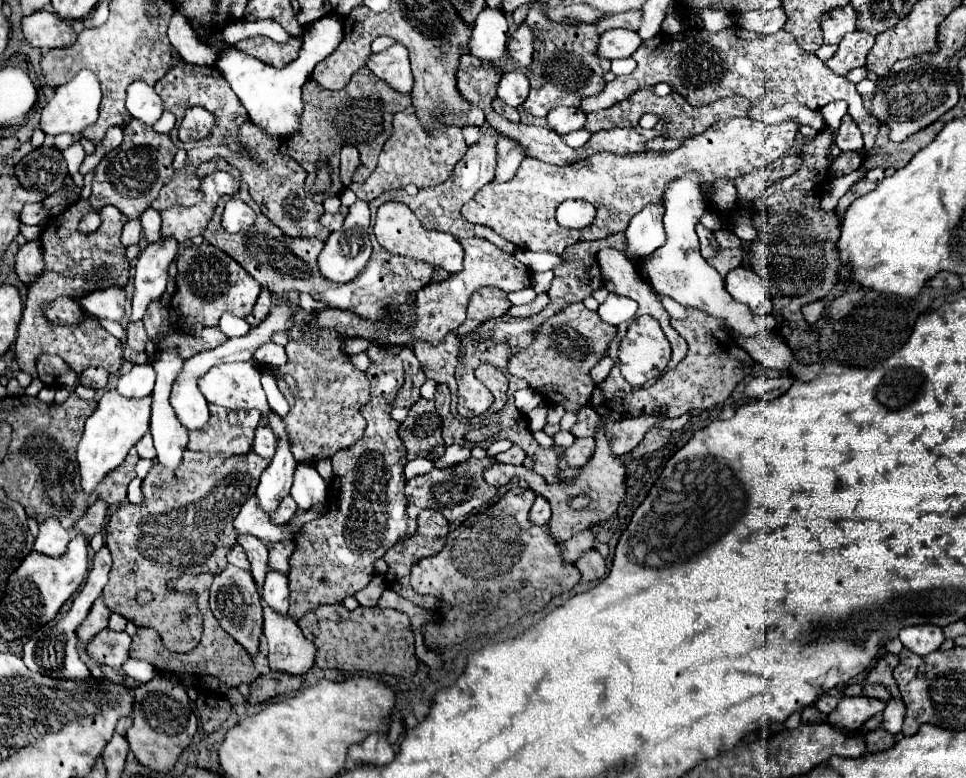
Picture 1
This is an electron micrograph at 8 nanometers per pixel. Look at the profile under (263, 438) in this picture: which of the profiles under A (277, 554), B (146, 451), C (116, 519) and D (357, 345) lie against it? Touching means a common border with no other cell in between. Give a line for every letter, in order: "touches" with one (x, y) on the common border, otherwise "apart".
A: apart
B: apart
C: touches (260, 455)
D: apart

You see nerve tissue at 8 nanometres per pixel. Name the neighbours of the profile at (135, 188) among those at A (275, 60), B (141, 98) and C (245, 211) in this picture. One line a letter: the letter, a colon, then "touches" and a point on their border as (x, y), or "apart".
A: apart
B: touches (142, 121)
C: apart

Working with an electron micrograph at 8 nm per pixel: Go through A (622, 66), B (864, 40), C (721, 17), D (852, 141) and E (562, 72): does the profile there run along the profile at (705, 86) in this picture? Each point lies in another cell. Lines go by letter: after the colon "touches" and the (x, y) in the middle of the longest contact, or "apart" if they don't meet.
A: touches (632, 71)
B: touches (833, 70)
C: touches (719, 30)
D: touches (858, 128)
E: touches (590, 95)

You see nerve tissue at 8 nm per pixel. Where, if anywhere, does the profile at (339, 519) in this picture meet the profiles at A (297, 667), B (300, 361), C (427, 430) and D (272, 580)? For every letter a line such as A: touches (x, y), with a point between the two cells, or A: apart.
A: touches (292, 617)
B: touches (361, 415)
C: touches (402, 443)
D: touches (289, 593)

